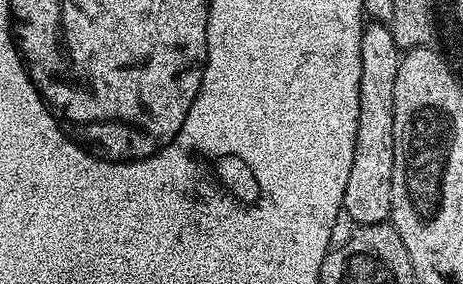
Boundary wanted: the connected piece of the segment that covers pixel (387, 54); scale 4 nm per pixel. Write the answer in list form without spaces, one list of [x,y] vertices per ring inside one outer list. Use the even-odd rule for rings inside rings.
[[[383,23],[364,24],[361,35],[361,83],[359,84],[359,114],[357,139],[353,151],[353,167],[349,167],[349,183],[345,183],[343,212],[348,213],[356,226],[382,225],[391,215],[393,191],[393,83],[397,83],[397,67],[401,50],[393,39],[390,28]]]

